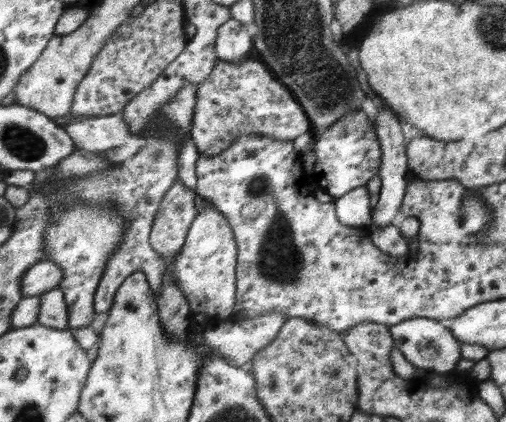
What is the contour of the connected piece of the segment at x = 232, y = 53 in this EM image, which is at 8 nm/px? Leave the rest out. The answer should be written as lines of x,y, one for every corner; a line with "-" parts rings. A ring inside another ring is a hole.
230,18
218,30
215,50
217,59
238,62
246,59
248,51
253,47
252,30
243,23

